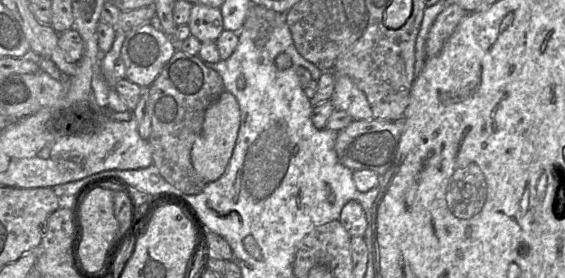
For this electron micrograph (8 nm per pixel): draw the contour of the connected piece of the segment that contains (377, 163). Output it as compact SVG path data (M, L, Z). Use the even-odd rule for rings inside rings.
M404 116L394 121L353 120L347 127L337 132L335 151L342 165L356 170L372 170L384 175L395 162L399 140L404 128Z

